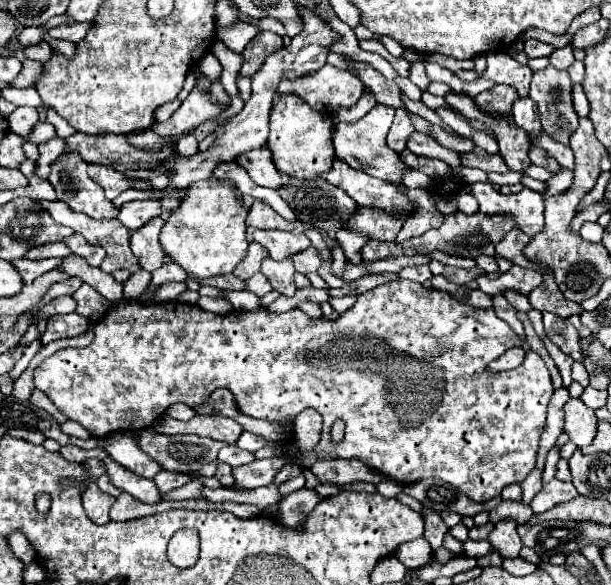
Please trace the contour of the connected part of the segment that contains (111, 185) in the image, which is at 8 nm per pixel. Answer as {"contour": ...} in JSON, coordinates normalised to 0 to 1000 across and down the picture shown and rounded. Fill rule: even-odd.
{"contour":[[[146,280],[146,301],[169,318],[172,335],[178,342],[185,342],[191,332],[211,325],[221,308],[231,308],[231,304],[208,301],[201,294],[188,294],[188,287],[185,291],[182,287],[162,287],[162,280]]]}

